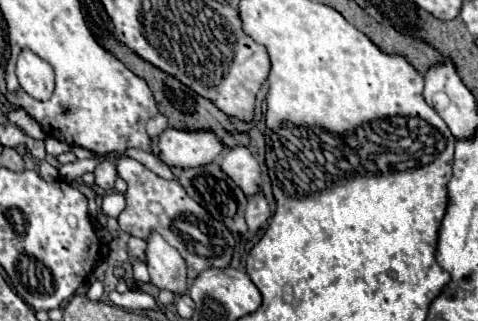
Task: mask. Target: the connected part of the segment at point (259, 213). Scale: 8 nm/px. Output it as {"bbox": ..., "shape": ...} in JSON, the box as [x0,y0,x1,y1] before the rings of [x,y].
{"bbox":[246,194,270,232],"shape":[[[262,194],[248,198],[248,206],[246,206],[246,224],[252,232],[256,232],[260,226],[266,224],[266,220],[270,218],[270,208],[268,202]]]}

